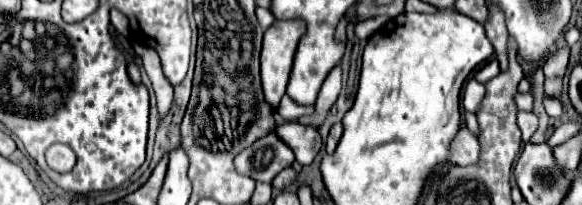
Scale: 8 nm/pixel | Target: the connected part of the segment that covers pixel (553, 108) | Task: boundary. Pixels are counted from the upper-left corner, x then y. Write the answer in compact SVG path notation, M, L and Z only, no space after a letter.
M545 98L545 110L555 120L561 120L561 116L563 116L563 104L555 98Z

